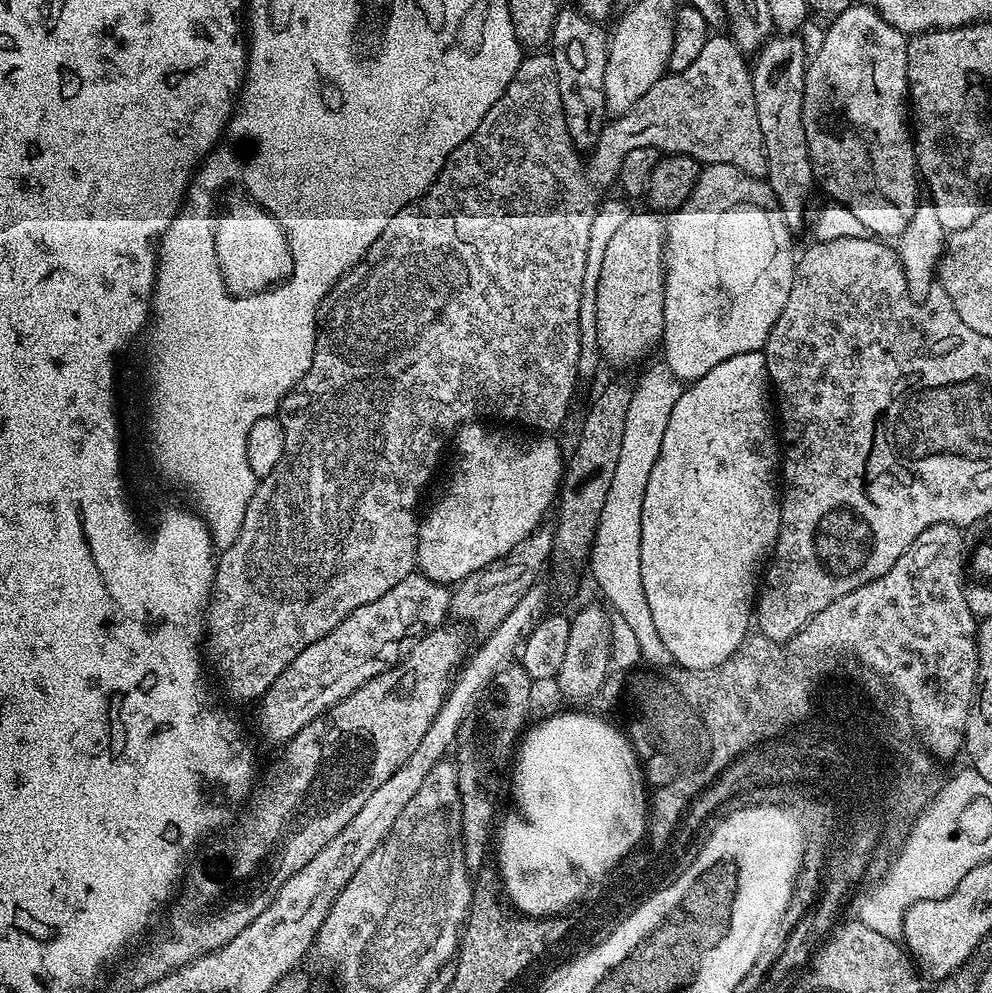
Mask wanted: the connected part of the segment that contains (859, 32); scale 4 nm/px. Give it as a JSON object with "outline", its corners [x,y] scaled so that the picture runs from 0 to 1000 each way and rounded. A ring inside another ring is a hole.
{"outline":[[[870,2],[860,3],[859,7],[852,10],[848,16],[838,21],[835,33],[823,52],[823,57],[818,57],[814,65],[810,78],[810,126],[813,127],[813,143],[819,160],[819,171],[822,180],[839,196],[842,204],[854,208],[865,223],[869,224],[874,233],[883,240],[906,240],[911,235],[917,220],[921,220],[921,211],[925,204],[923,198],[923,185],[925,186],[925,174],[923,171],[923,146],[921,133],[917,128],[917,98],[915,95],[915,40],[912,33],[907,32],[897,22],[890,20],[884,14],[882,8],[875,8]]]}

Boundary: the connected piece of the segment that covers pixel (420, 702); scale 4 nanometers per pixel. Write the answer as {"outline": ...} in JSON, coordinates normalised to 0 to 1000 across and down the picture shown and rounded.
{"outline":[[[445,630],[429,637],[424,645],[418,646],[417,651],[410,654],[409,660],[402,669],[373,683],[373,687],[361,691],[361,695],[357,695],[357,699],[353,699],[351,703],[345,703],[345,707],[338,709],[336,715],[339,729],[347,735],[367,735],[369,737],[369,735],[377,733],[377,747],[383,751],[383,755],[389,755],[391,761],[395,759],[395,755],[401,755],[401,765],[408,769],[413,763],[413,759],[417,759],[417,755],[421,755],[421,747],[425,747],[429,735],[433,735],[433,727],[438,727],[446,707],[452,701],[453,692],[470,661],[468,640],[463,636],[465,633],[452,631]]]}

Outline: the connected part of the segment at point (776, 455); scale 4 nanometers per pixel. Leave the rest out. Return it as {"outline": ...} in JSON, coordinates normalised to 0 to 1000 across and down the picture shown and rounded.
{"outline":[[[769,353],[740,356],[740,361],[732,361],[728,369],[720,369],[716,377],[708,377],[708,381],[697,384],[686,394],[683,405],[679,405],[679,413],[675,413],[671,437],[667,439],[667,453],[663,453],[663,465],[659,465],[659,473],[655,473],[651,502],[647,502],[647,594],[651,594],[651,606],[655,606],[655,622],[659,622],[659,631],[663,633],[667,647],[671,647],[671,655],[675,655],[678,666],[686,673],[716,675],[732,667],[732,663],[743,660],[746,649],[755,639],[754,628],[756,632],[760,624],[764,585],[786,537],[784,472],[787,467],[788,451],[776,414],[776,384]]]}

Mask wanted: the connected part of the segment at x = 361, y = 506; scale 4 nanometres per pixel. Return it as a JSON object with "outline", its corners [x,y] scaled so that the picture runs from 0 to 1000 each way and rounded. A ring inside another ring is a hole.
{"outline":[[[715,35],[712,46],[708,46],[708,54],[704,54],[704,58],[700,58],[692,70],[670,75],[666,81],[659,83],[659,87],[655,87],[655,91],[651,91],[651,95],[647,95],[647,99],[643,99],[635,112],[610,124],[605,141],[595,154],[597,162],[589,166],[585,162],[588,161],[586,154],[577,146],[575,131],[571,131],[571,115],[567,111],[563,75],[558,70],[555,55],[529,55],[506,99],[494,107],[482,131],[478,131],[470,143],[466,143],[452,156],[452,162],[431,192],[416,205],[401,211],[397,220],[393,220],[389,232],[385,232],[367,260],[359,265],[358,270],[348,274],[347,279],[329,296],[319,313],[319,355],[313,365],[313,373],[282,404],[280,422],[286,438],[283,463],[270,479],[259,486],[262,488],[253,492],[254,501],[248,510],[248,520],[240,525],[242,533],[236,536],[234,548],[221,557],[216,568],[214,599],[208,613],[208,665],[213,672],[214,669],[218,672],[227,695],[236,704],[261,706],[276,683],[280,683],[280,679],[284,679],[284,675],[288,675],[288,671],[292,671],[292,667],[296,667],[296,663],[300,663],[308,651],[321,647],[321,642],[329,642],[329,638],[333,638],[341,626],[353,622],[361,610],[369,610],[377,606],[377,602],[385,602],[385,598],[401,590],[405,582],[416,579],[419,572],[419,540],[423,537],[419,520],[423,498],[434,485],[448,450],[451,447],[453,450],[464,430],[483,420],[480,418],[484,415],[484,407],[488,407],[490,418],[500,423],[513,423],[516,427],[541,431],[539,434],[544,437],[556,437],[570,430],[569,422],[573,419],[573,410],[577,407],[583,384],[583,312],[587,304],[587,280],[591,276],[595,232],[606,208],[605,192],[622,184],[627,159],[631,159],[635,151],[643,147],[655,147],[664,149],[669,155],[698,157],[710,167],[731,165],[766,180],[773,176],[774,164],[760,104],[757,69],[751,60],[751,55],[736,35]]]}

